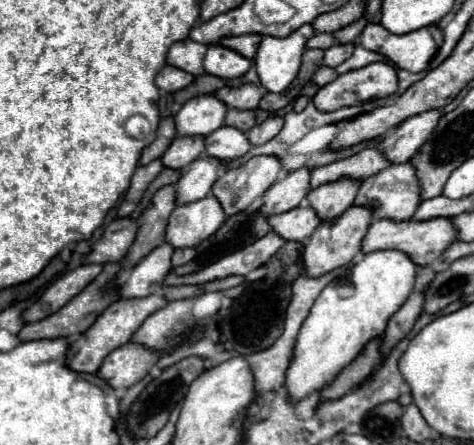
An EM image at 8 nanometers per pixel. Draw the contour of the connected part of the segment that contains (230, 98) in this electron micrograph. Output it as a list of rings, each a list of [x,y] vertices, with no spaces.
[[[243,84],[243,86],[237,86],[237,88],[223,86],[217,92],[217,98],[221,98],[227,106],[239,108],[239,110],[257,108],[261,96],[263,96],[263,92],[261,92],[261,88],[257,84]]]

